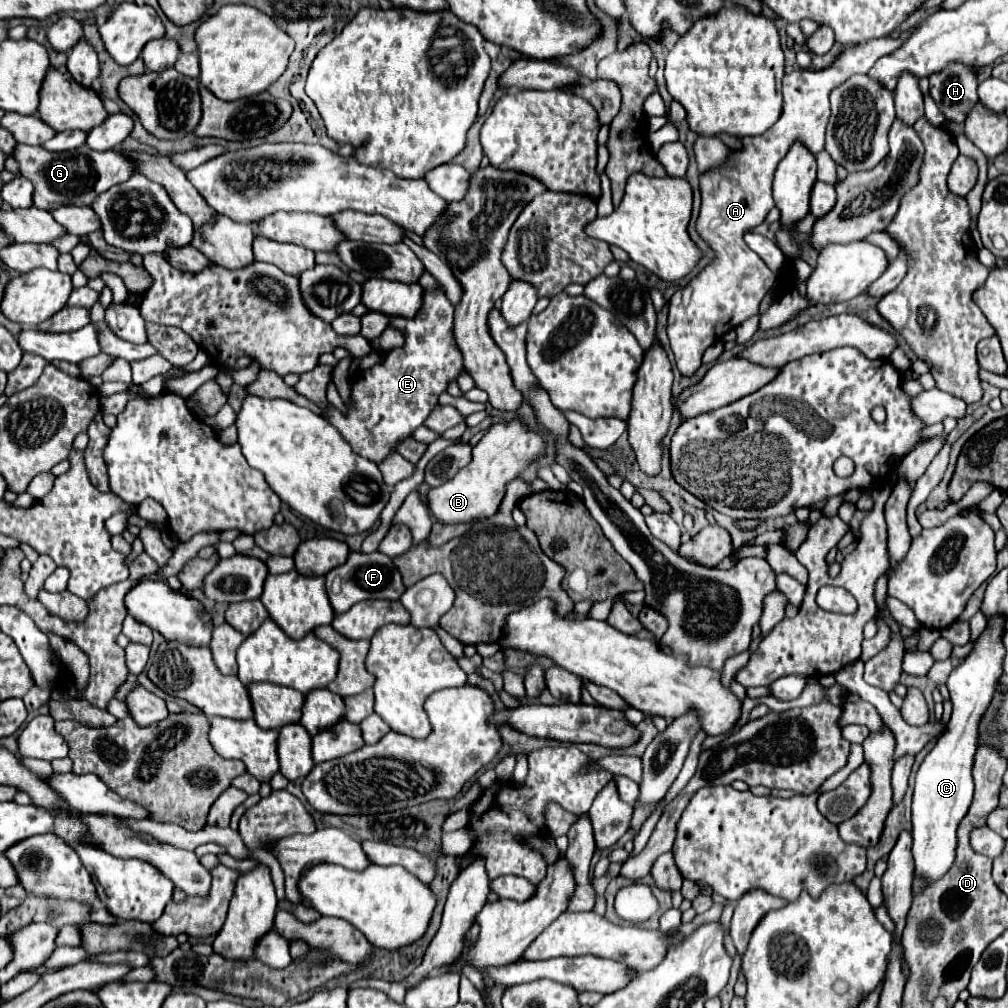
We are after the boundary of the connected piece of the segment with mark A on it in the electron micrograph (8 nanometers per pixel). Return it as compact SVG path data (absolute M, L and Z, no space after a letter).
M903 32L901 38L897 38L897 40L893 40L889 36L873 38L863 44L857 44L857 46L847 46L827 68L795 70L791 74L785 74L783 76L783 114L781 114L779 122L775 122L775 126L771 126L771 130L767 130L767 134L761 134L759 138L743 138L743 150L733 152L735 162L731 162L733 164L731 170L711 170L711 174L701 174L703 204L701 204L701 212L699 212L699 220L697 220L697 230L713 246L713 250L717 252L717 258L701 274L697 274L685 288L677 290L669 300L667 334L671 340L671 350L675 354L677 368L683 376L693 376L699 370L703 352L711 344L721 340L723 334L737 328L747 318L759 314L761 300L775 284L775 274L765 266L765 262L753 250L747 248L747 244L743 242L743 234L749 228L755 228L757 224L761 224L765 220L767 212L775 206L773 196L771 196L771 184L773 184L773 174L777 170L777 164L785 158L785 154L789 152L789 148L795 142L801 142L807 150L811 150L811 154L821 152L823 144L825 144L825 126L827 126L829 114L831 114L831 108L829 108L831 90L841 86L853 74L867 74L867 70L881 56L887 56L893 50L897 50L901 46L903 38L907 38L907 32Z

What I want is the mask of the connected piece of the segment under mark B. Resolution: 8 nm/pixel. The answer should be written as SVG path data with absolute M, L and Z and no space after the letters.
M521 420L507 424L493 424L487 434L473 446L473 460L469 466L459 470L455 478L447 480L443 486L431 488L427 492L427 504L431 514L441 524L469 524L485 516L493 516L505 494L507 482L517 478L531 460L535 460L545 448L545 438L541 432L529 432Z

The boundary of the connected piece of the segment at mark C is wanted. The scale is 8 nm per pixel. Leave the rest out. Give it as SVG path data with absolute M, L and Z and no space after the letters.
M991 622L985 632L975 642L973 652L959 664L949 680L947 688L953 702L953 714L947 724L943 738L935 744L935 748L925 756L923 764L917 770L915 792L913 792L913 858L915 858L915 874L933 882L941 878L949 868L951 860L955 860L957 846L957 826L969 810L973 798L973 756L975 756L975 738L979 738L975 726L979 726L979 718L983 710L991 704L995 682L1003 674L1003 630L999 630L999 622Z

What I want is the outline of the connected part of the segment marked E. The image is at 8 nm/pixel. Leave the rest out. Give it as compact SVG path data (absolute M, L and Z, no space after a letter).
M439 288L439 290L433 290L433 292L425 292L423 310L419 310L419 314L415 318L407 318L407 320L399 318L399 322L395 322L395 318L391 318L391 326L401 328L405 332L405 346L391 350L383 364L373 366L373 368L353 376L355 378L355 382L351 384L353 386L353 390L351 390L353 404L347 408L347 416L343 416L337 408L329 408L325 412L327 420L343 436L347 436L347 442L363 458L369 458L373 462L381 462L387 454L391 454L393 446L399 440L411 436L411 432L427 420L427 416L431 414L431 410L437 404L439 394L447 390L449 380L455 380L463 372L463 356L461 356L459 348L455 346L453 334L451 334L453 312L455 312L455 308L451 306L447 296L443 294L443 288Z

